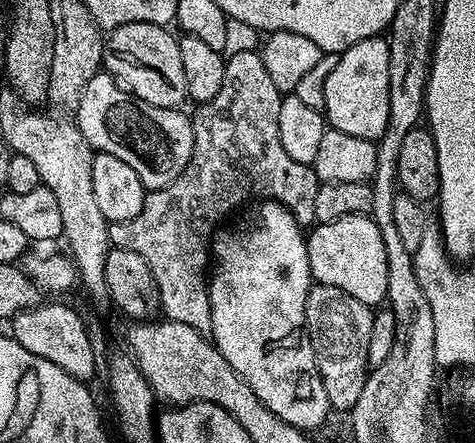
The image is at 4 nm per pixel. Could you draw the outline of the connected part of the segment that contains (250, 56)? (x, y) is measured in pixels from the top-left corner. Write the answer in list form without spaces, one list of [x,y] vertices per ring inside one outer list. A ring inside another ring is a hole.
[[[257,49],[238,50],[234,55],[229,55],[220,92],[216,92],[212,100],[201,103],[195,109],[198,111],[193,111],[194,147],[184,172],[180,172],[172,184],[149,191],[140,212],[132,216],[132,220],[109,223],[111,243],[119,250],[136,252],[148,264],[156,287],[156,298],[158,294],[162,310],[166,313],[163,315],[169,321],[188,324],[188,328],[196,328],[196,332],[209,335],[212,312],[207,267],[212,262],[212,239],[225,223],[222,221],[233,210],[240,209],[245,202],[269,200],[288,207],[299,224],[314,222],[316,192],[320,183],[313,166],[292,160],[292,156],[284,152],[284,144],[280,144],[280,104],[283,97],[283,91],[278,90],[268,78],[268,68],[264,68],[264,60]]]

